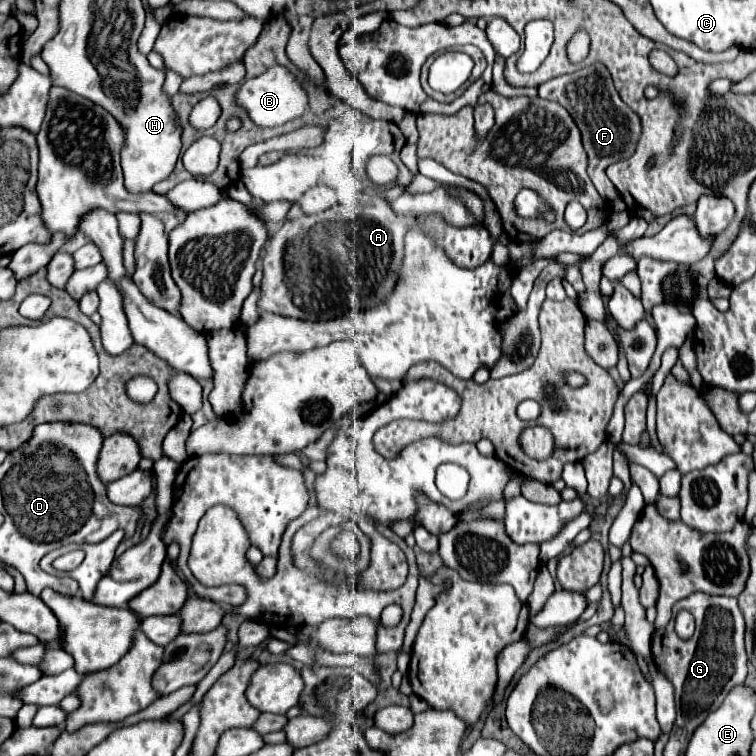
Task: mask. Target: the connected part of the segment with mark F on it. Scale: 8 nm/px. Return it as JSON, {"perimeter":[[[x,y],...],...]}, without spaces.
{"perimeter":[[[594,63],[590,67],[584,67],[582,71],[542,83],[542,87],[538,87],[538,95],[542,99],[556,101],[568,109],[568,113],[574,117],[576,125],[582,131],[584,149],[590,159],[588,175],[592,183],[606,201],[611,202],[619,198],[620,193],[606,175],[606,167],[634,155],[636,143],[642,135],[642,127],[640,127],[640,117],[620,99],[618,91],[614,89],[614,83],[606,65]]]}

